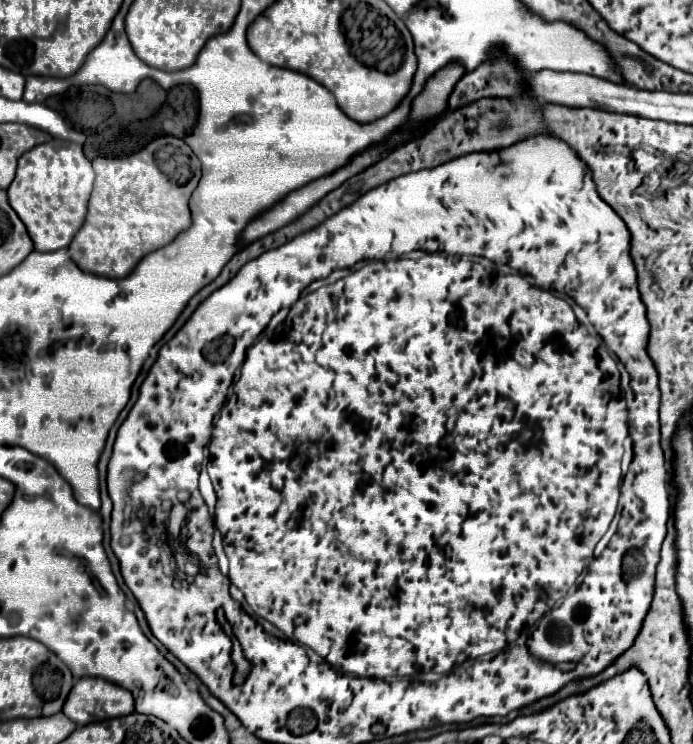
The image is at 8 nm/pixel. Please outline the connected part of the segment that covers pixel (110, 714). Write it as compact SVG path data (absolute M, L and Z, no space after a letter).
M80 678L62 710L74 724L86 726L134 712L134 696L102 678Z

